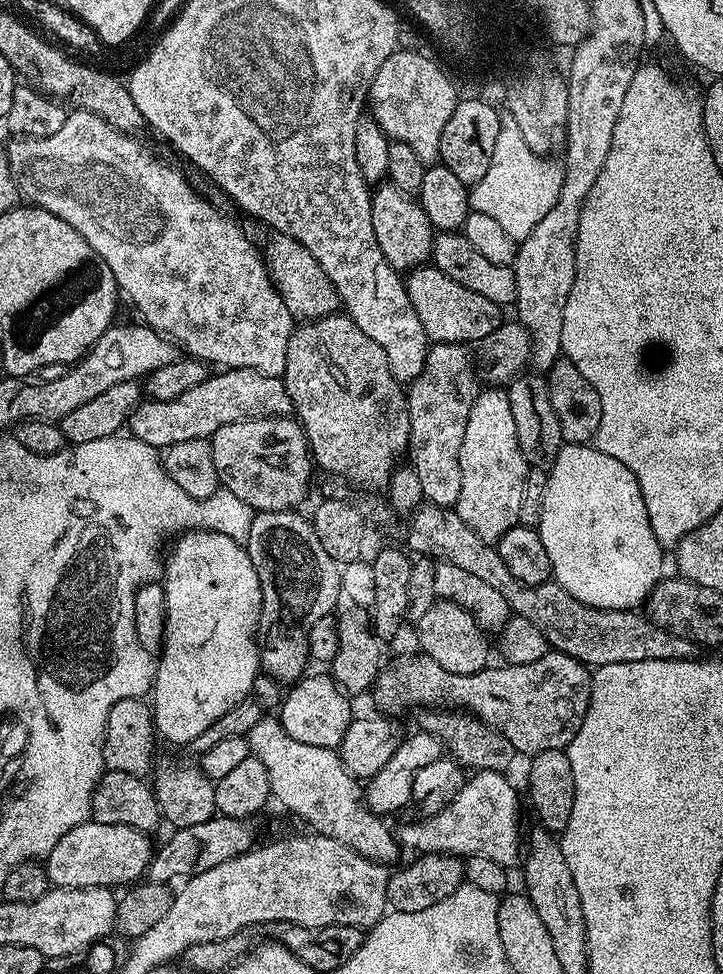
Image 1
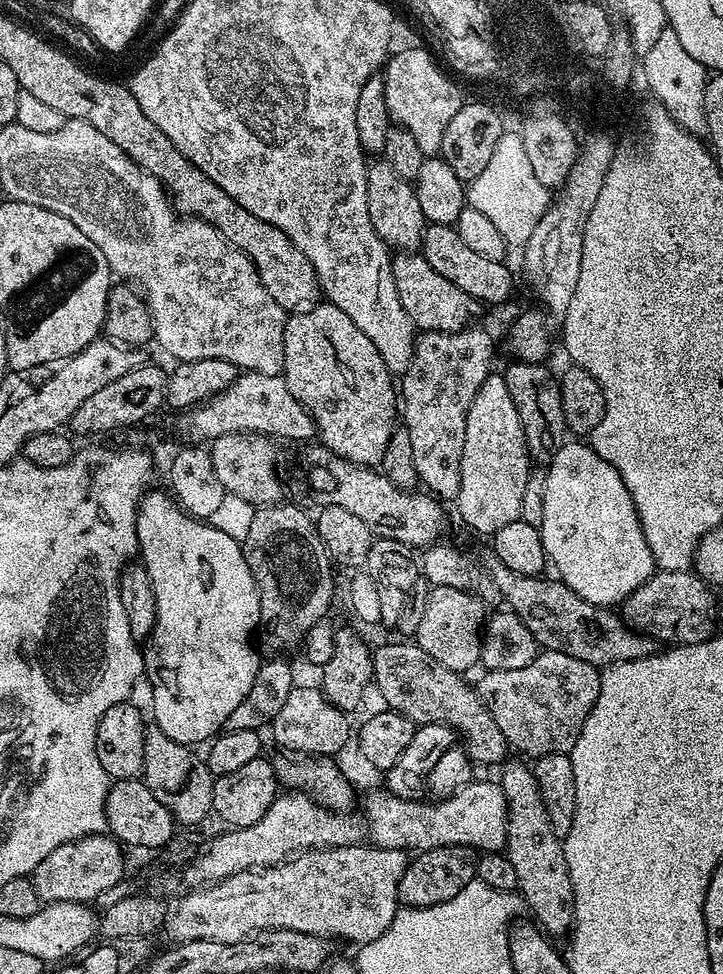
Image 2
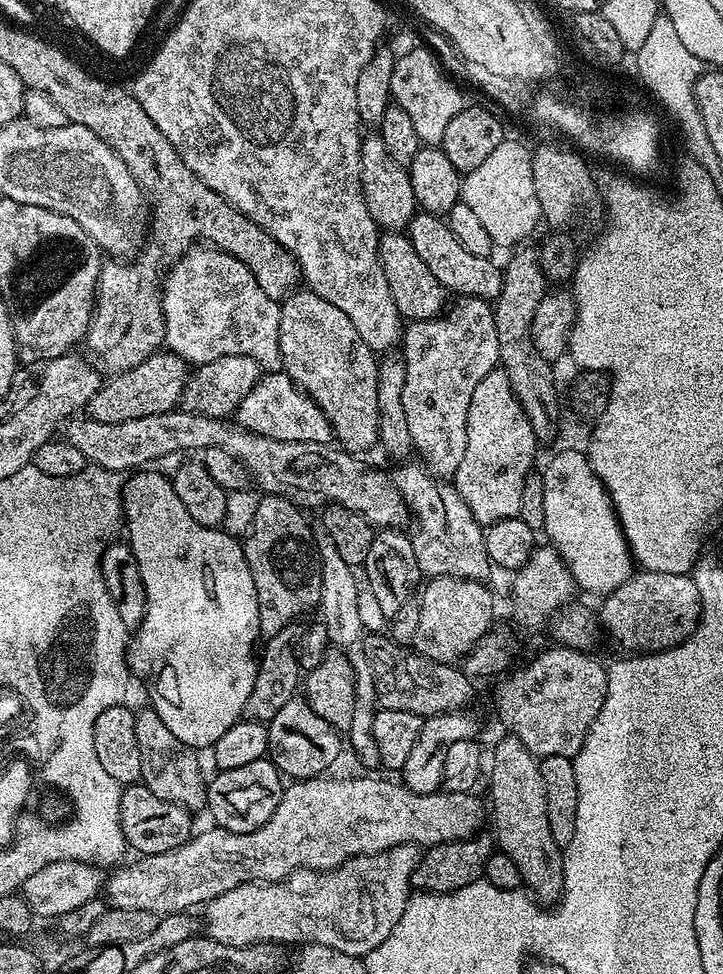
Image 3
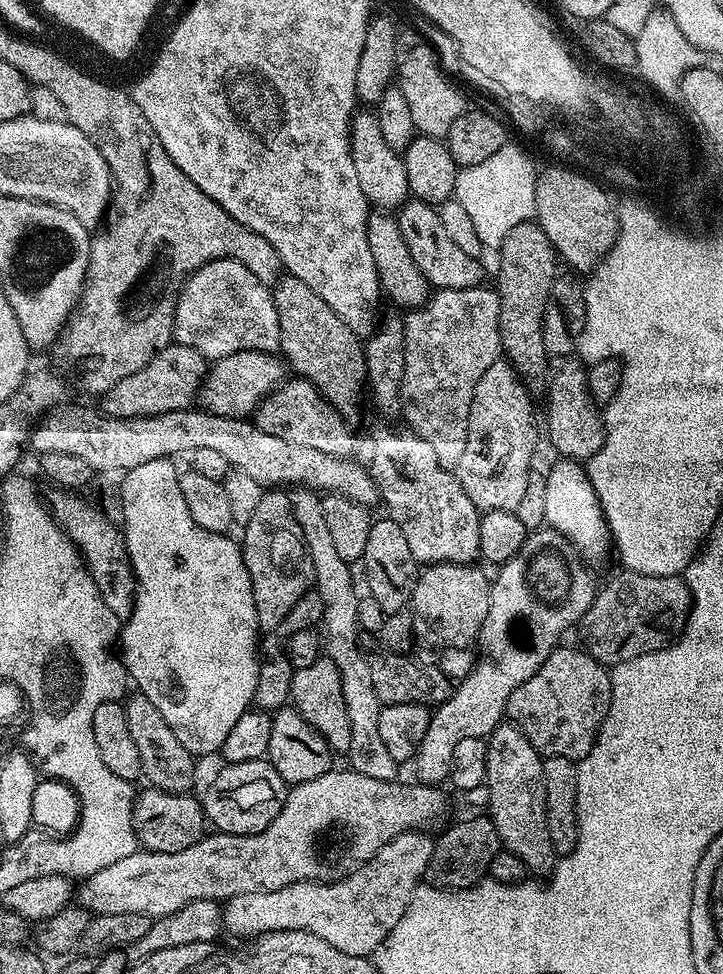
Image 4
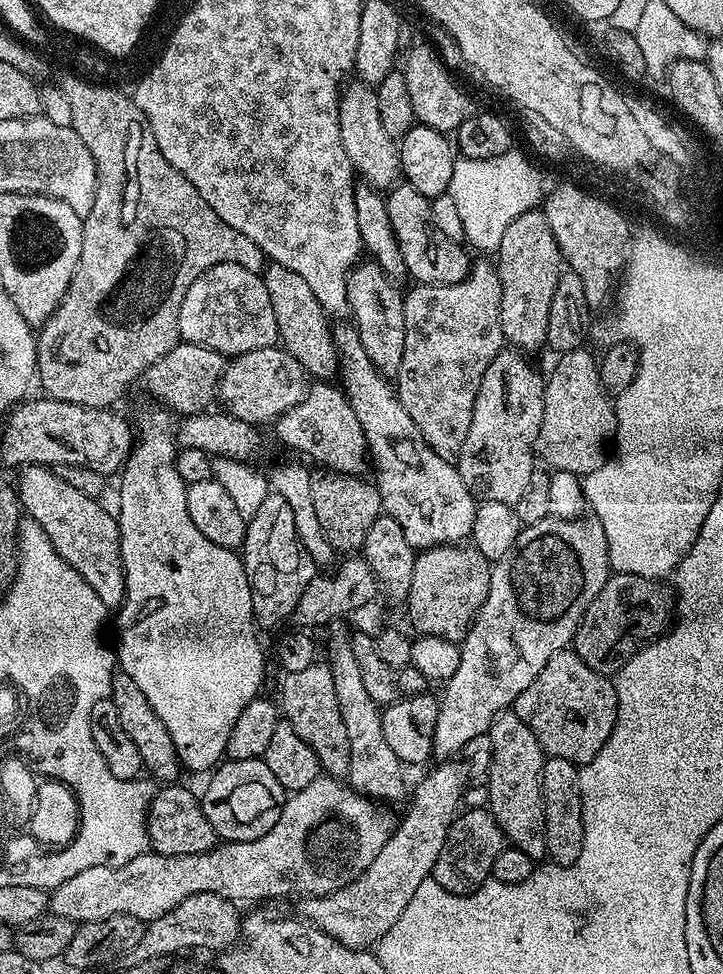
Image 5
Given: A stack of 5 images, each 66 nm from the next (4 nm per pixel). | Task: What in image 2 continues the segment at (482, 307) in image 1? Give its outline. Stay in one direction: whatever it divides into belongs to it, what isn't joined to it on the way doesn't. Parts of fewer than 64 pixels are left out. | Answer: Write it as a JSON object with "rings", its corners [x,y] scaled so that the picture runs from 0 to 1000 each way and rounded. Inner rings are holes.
{"rings":[[[548,259],[542,265],[542,280],[545,281],[545,294],[550,298],[550,310],[556,310],[556,318],[567,326],[570,336],[581,341],[638,341],[639,338],[649,336],[658,324],[658,319],[667,316],[663,308],[650,306],[645,298],[633,298],[633,294],[624,292],[618,285],[611,285],[595,269],[589,269],[585,261],[571,261],[570,259]]]}

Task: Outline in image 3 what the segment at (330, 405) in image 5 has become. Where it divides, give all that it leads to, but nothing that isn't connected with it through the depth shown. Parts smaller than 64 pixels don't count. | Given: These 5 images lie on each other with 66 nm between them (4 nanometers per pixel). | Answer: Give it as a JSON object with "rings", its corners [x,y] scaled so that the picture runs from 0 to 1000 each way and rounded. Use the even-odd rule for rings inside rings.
{"rings":[[[391,380],[369,383],[354,393],[351,400],[346,400],[346,405],[340,405],[340,409],[335,409],[335,413],[326,418],[324,431],[343,444],[390,454],[456,456],[462,452],[451,425],[445,425],[443,418]]]}

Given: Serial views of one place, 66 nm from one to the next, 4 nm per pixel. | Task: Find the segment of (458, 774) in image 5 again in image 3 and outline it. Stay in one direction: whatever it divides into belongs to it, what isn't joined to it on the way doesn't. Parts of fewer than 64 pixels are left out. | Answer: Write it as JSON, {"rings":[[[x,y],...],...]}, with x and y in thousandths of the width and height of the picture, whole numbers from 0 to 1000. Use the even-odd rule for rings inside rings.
{"rings":[[[557,867],[539,873],[519,875],[516,879],[492,879],[455,895],[436,895],[432,891],[415,891],[402,895],[393,903],[350,906],[324,910],[313,918],[289,924],[281,929],[282,945],[288,948],[285,959],[313,971],[340,971],[342,969],[391,969],[419,971],[444,969],[456,975],[473,975],[473,979],[503,983],[517,971],[528,971],[539,963],[539,955],[550,951],[556,934],[562,934],[567,919],[567,905],[578,889],[584,875],[577,868]]]}

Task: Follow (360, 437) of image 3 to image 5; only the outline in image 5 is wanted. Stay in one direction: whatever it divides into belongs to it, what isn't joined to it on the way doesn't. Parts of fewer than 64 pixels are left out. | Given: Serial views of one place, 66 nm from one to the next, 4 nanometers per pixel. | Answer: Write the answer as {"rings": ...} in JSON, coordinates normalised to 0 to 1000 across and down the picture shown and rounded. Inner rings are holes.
{"rings":[[[372,270],[362,282],[368,302],[373,302],[373,314],[379,314],[379,326],[385,331],[385,339],[387,340],[386,352],[418,375],[427,387],[443,392],[458,391],[470,378],[470,364],[466,363],[462,355],[456,325],[440,310],[440,306],[434,306],[434,298],[429,298],[429,293],[414,281],[407,281],[407,277],[396,277],[396,273],[389,271]]]}

